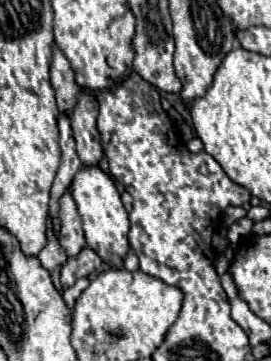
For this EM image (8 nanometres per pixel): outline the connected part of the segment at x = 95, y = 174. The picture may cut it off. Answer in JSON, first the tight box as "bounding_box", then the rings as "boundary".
{"bounding_box":[71,167,129,269],"boundary":[[[81,167],[77,175],[71,181],[71,193],[77,203],[79,215],[83,219],[83,231],[85,231],[85,243],[103,259],[103,263],[121,269],[123,261],[129,253],[129,215],[121,203],[119,191],[111,177],[101,171],[101,167]]]}

